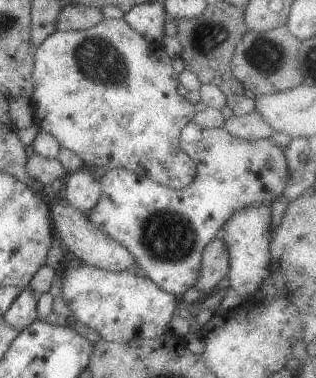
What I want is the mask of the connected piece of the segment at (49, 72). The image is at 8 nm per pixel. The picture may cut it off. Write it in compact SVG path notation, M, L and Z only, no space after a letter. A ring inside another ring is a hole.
M104 17L97 25L91 26L89 29L55 31L35 50L32 73L34 90L29 98L34 107L35 124L41 130L55 136L61 147L66 147L69 151L75 151L82 161L86 165L91 165L91 167L103 167L106 170L123 168L171 189L187 187L193 181L196 174L196 163L187 155L186 151L183 151L180 144L180 135L182 129L193 120L196 111L194 105L177 92L177 86L180 84L179 74L171 66L173 60L167 55L162 44L147 41L147 38L137 33L124 18Z

